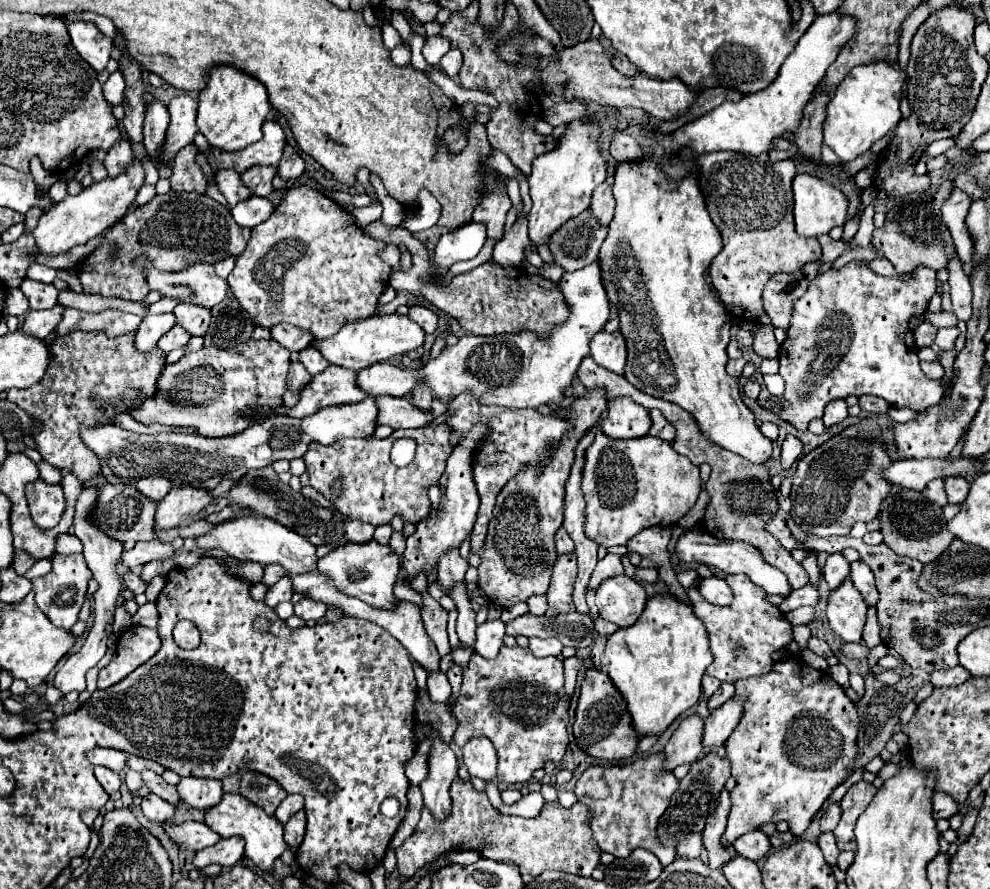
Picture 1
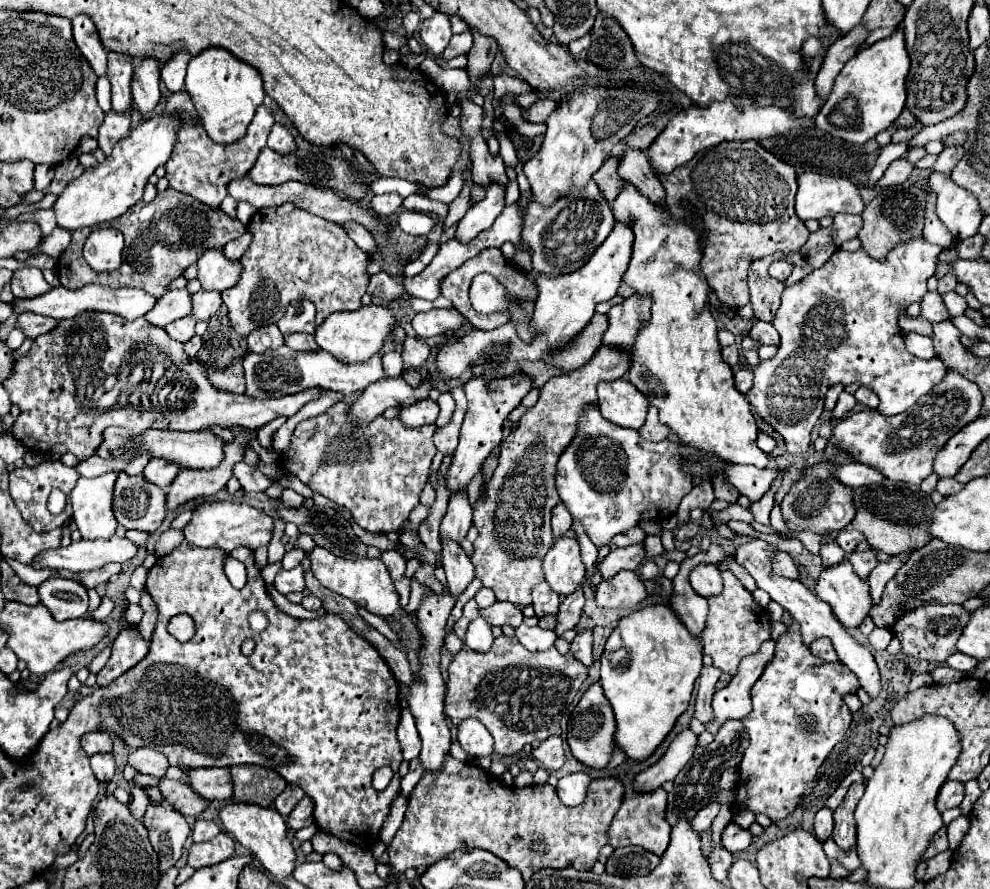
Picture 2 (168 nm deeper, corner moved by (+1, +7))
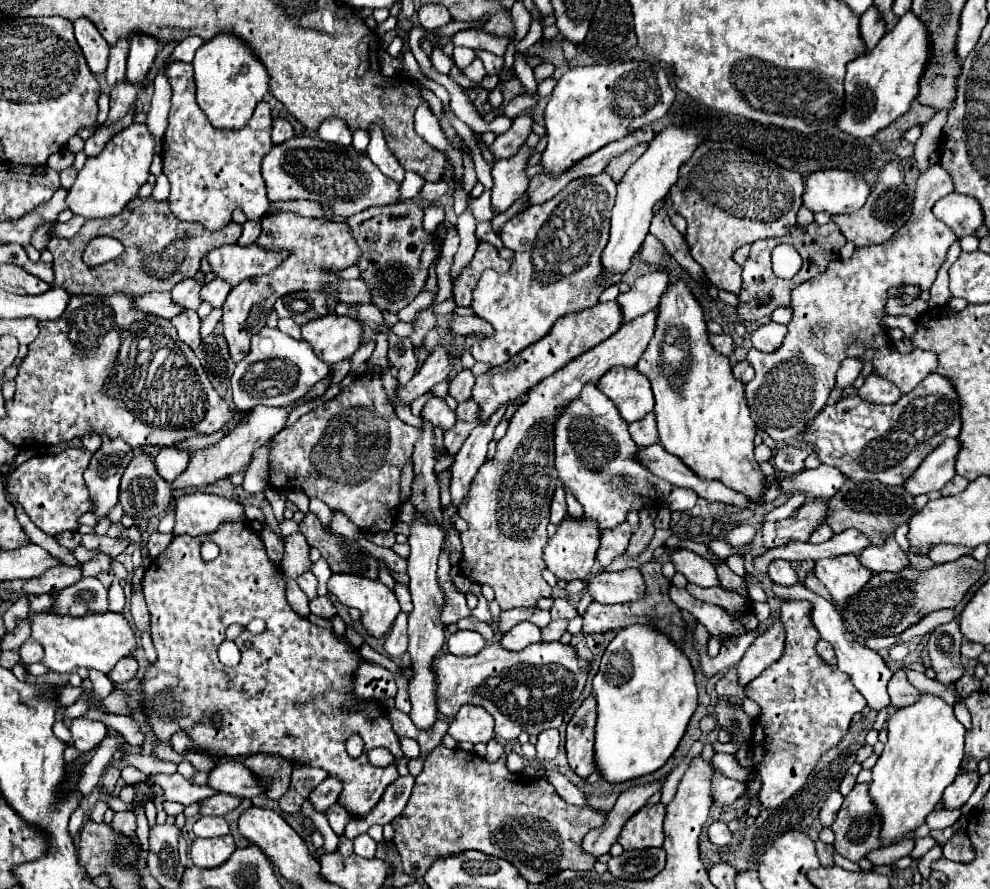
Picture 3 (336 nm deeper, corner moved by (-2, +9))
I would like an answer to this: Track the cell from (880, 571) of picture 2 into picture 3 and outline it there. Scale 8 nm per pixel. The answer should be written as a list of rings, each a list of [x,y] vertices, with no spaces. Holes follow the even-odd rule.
[[[941,545],[941,547],[933,547],[929,551],[929,559],[933,563],[947,563],[947,561],[957,561],[963,555],[971,555],[973,549],[961,547],[961,545]]]

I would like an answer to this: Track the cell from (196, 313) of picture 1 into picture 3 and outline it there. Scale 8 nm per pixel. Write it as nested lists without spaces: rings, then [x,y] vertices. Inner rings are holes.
[[[215,279],[215,281],[211,281],[211,283],[207,283],[207,285],[203,287],[201,299],[203,299],[203,301],[209,301],[215,309],[219,309],[219,307],[223,305],[225,297],[229,295],[229,291],[231,291],[231,287],[229,287],[227,281]]]

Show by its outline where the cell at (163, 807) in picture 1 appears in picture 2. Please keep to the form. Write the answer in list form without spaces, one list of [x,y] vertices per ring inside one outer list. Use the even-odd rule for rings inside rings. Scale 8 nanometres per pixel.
[[[148,805],[142,823],[146,825],[150,843],[160,857],[160,873],[164,873],[180,859],[190,827],[180,813],[164,805]]]

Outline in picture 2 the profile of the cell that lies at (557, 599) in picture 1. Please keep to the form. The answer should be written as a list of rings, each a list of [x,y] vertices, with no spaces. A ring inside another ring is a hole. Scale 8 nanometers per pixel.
[[[558,539],[544,557],[544,575],[550,589],[562,597],[570,595],[578,583],[584,581],[584,565],[580,561],[580,547],[576,539]]]

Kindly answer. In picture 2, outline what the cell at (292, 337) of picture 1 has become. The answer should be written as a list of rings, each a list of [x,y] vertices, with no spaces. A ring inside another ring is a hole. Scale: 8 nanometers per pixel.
[[[292,303],[286,309],[286,315],[278,321],[278,329],[282,331],[284,337],[292,333],[310,333],[314,335],[316,331],[316,321],[314,321],[314,305],[308,303]]]

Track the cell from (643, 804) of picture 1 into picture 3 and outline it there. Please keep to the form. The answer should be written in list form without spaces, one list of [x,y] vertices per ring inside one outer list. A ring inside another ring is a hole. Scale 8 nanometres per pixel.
[[[645,805],[637,811],[625,825],[619,835],[619,843],[625,851],[649,849],[663,845],[663,819],[665,805]]]

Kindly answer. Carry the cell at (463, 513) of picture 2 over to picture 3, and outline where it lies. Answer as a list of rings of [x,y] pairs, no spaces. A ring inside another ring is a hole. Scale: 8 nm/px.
[[[523,395],[519,399],[513,399],[513,401],[505,403],[503,407],[499,407],[499,411],[495,411],[485,423],[479,423],[471,431],[471,435],[467,437],[467,441],[459,449],[459,453],[455,457],[455,463],[451,467],[451,473],[453,473],[453,477],[451,477],[451,499],[453,499],[453,503],[457,507],[459,507],[461,499],[465,499],[465,495],[469,491],[469,485],[471,485],[471,479],[475,477],[475,471],[479,471],[479,467],[485,463],[487,443],[493,439],[493,431],[499,425],[499,421],[503,419],[505,409],[509,405],[525,403],[525,399],[527,399],[527,395]]]

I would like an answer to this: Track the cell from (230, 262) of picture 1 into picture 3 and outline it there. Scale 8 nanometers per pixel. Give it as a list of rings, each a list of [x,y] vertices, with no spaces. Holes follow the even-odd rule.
[[[245,221],[243,223],[243,235],[239,237],[239,245],[251,245],[261,235],[261,223],[259,221]]]

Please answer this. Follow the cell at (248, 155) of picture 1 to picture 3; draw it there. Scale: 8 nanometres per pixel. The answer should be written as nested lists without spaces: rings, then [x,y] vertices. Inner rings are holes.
[[[173,63],[165,67],[171,85],[169,127],[163,137],[163,173],[171,183],[169,207],[181,221],[197,221],[203,227],[217,231],[231,221],[235,209],[243,209],[247,219],[259,221],[269,201],[261,177],[261,159],[271,151],[271,109],[265,101],[255,107],[251,121],[239,131],[223,131],[211,127],[195,101],[193,65]]]

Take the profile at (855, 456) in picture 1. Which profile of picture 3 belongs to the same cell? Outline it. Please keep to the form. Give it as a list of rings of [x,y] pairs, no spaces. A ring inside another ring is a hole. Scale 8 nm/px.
[[[813,499],[805,503],[795,517],[787,517],[777,523],[763,523],[763,549],[773,549],[789,541],[807,541],[811,531],[823,523],[825,513],[827,503]]]

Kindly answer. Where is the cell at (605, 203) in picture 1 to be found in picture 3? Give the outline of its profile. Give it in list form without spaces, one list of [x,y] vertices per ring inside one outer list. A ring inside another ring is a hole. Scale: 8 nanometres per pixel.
[[[647,143],[635,145],[633,149],[629,149],[629,151],[621,153],[619,157],[611,159],[611,163],[607,165],[607,169],[605,169],[605,171],[607,171],[607,173],[611,173],[611,175],[613,175],[613,179],[619,183],[619,179],[623,179],[625,171],[635,163],[635,159],[639,159],[639,157],[645,153],[645,149],[647,149]]]

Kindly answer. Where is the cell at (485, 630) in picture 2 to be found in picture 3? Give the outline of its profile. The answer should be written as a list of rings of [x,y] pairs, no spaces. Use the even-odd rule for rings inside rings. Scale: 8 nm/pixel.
[[[457,631],[447,639],[451,655],[475,655],[485,647],[485,639],[475,631]]]

